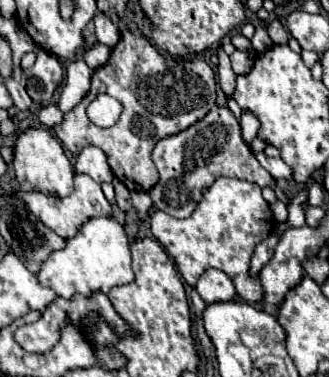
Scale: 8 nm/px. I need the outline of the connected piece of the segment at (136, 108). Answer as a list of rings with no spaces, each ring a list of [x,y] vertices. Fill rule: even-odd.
[[[129,29],[121,31],[121,41],[113,47],[107,65],[99,67],[91,77],[91,89],[83,101],[65,113],[63,123],[55,125],[53,131],[61,145],[73,155],[81,149],[95,145],[107,155],[109,167],[115,177],[127,185],[129,191],[149,191],[157,181],[159,173],[151,161],[155,143],[163,137],[179,133],[199,119],[203,119],[215,105],[215,73],[209,63],[201,59],[181,59],[179,71],[171,71],[171,63],[145,39],[133,35]],[[101,93],[115,97],[123,105],[119,123],[113,127],[97,127],[87,117],[87,105]],[[143,93],[143,103],[139,95]]]

